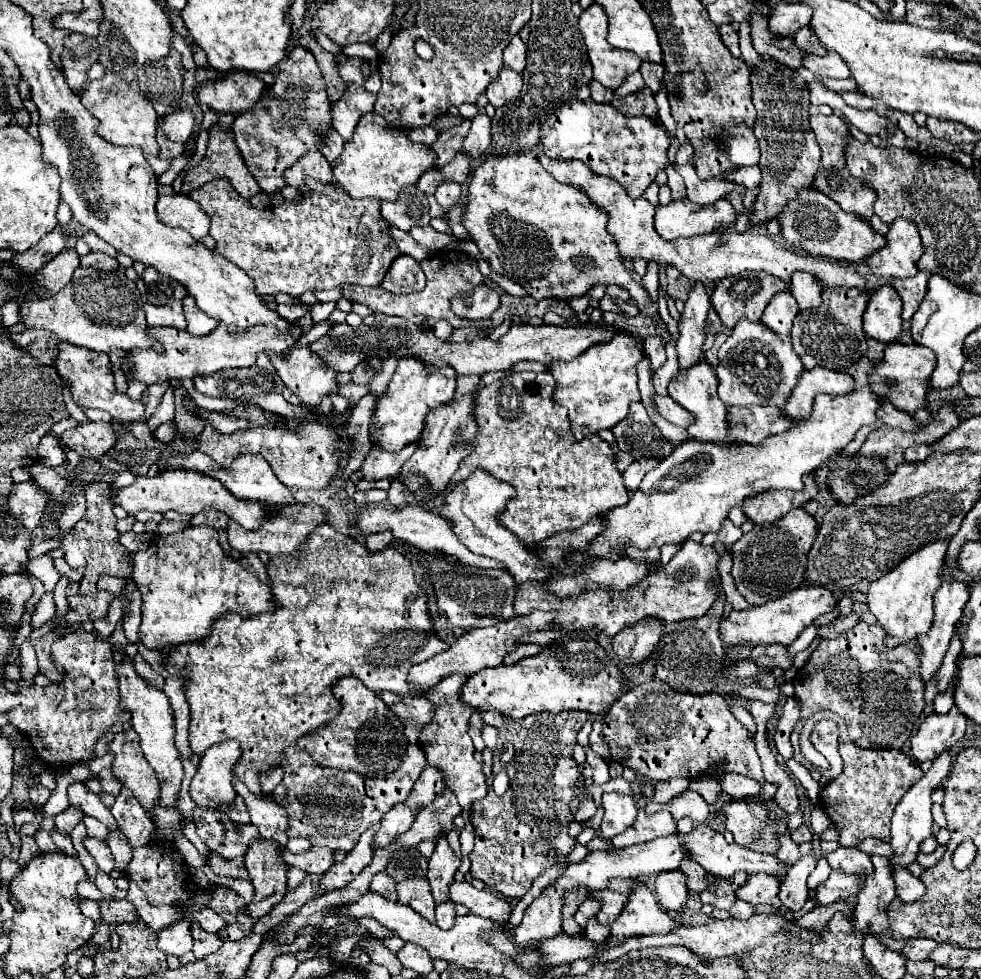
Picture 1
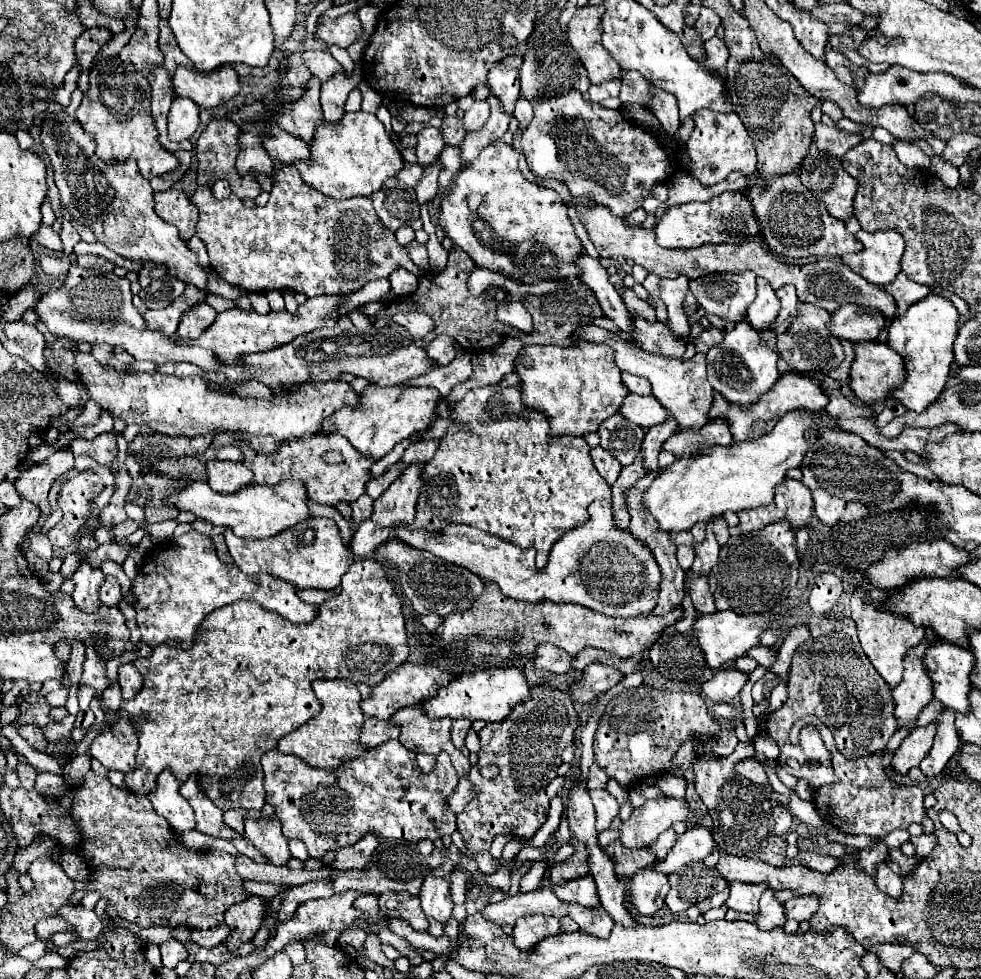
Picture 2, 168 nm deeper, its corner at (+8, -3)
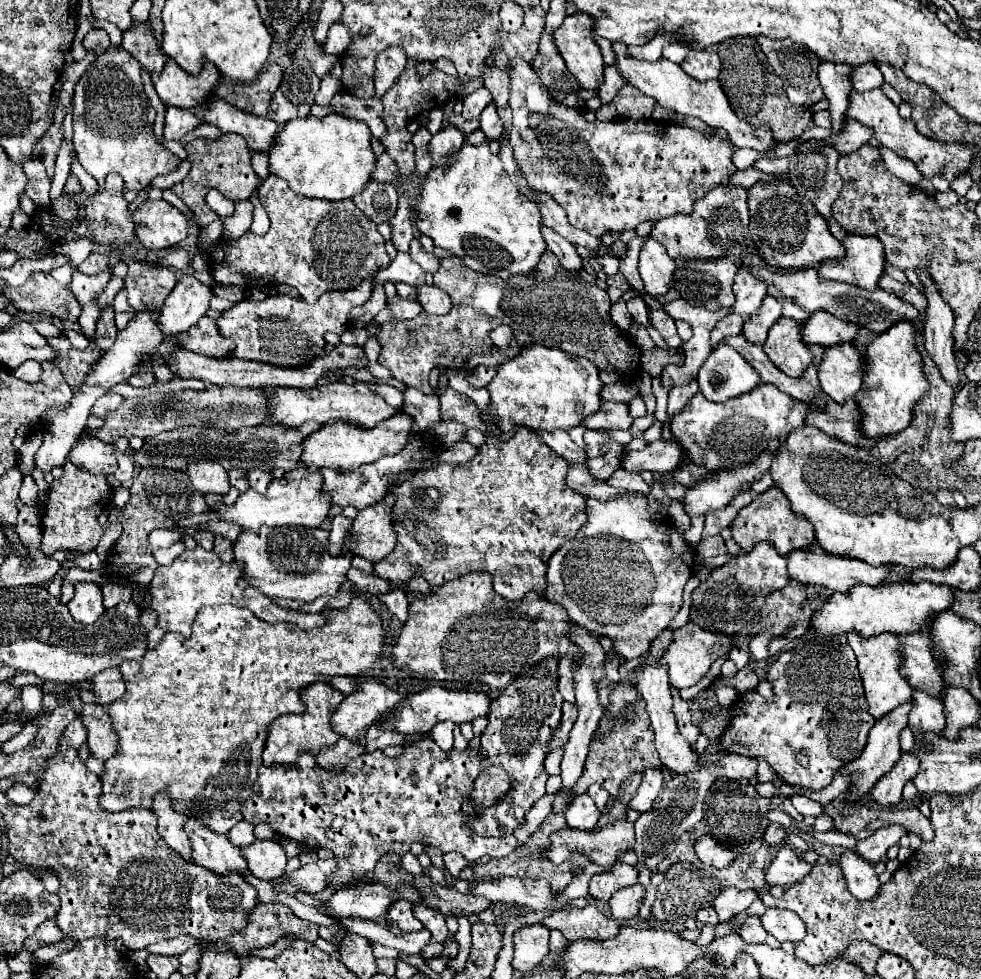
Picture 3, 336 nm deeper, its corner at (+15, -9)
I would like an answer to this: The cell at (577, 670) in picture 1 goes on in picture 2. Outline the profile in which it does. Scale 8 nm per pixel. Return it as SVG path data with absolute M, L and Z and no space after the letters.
M489 668L467 672L465 676L457 676L447 688L441 688L439 694L427 702L423 702L423 710L433 718L467 718L471 722L503 722L513 712L517 704L523 704L531 698L531 686L521 668Z

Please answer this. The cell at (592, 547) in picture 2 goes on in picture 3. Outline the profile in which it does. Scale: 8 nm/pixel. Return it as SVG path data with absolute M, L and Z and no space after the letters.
M626 492L626 494L620 494L616 498L608 498L608 502L600 502L600 500L594 500L594 498L588 498L586 500L586 534L582 534L580 538L574 538L572 542L566 542L560 550L551 556L548 561L548 568L546 573L546 579L548 584L548 590L546 590L546 598L550 602L556 602L560 606L564 606L568 610L568 616L582 628L586 628L588 632L596 634L596 636L604 636L604 638L610 638L614 642L614 650L618 654L622 654L626 660L632 660L632 658L638 658L642 656L650 642L670 624L670 620L676 616L676 612L682 608L682 590L686 586L686 582L690 580L692 576L692 566L694 566L694 548L686 542L684 534L670 526L670 524L664 524L664 526L656 526L652 522L652 512L648 508L648 498L640 492Z

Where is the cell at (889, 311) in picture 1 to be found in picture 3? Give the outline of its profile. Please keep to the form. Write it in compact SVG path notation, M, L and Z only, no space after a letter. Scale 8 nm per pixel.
M818 310L810 316L812 318L808 318L802 324L802 340L808 344L820 344L828 348L828 346L850 342L858 332L858 326L846 320L838 320L830 312Z

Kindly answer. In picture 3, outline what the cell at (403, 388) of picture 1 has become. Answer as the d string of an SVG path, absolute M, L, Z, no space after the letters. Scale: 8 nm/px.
M396 414L396 418L388 418L384 422L378 422L372 430L364 430L346 422L328 422L322 426L318 432L310 434L302 442L302 456L300 462L304 466L314 466L314 468L332 468L336 472L348 472L356 470L360 464L376 462L382 456L392 456L400 452L408 440L410 440L410 426L412 418L408 414Z

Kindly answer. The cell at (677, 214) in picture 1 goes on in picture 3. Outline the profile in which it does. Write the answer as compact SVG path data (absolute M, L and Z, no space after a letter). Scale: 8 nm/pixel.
M718 186L710 190L702 200L696 202L692 214L674 214L654 224L652 236L664 244L672 260L680 258L736 258L738 266L750 264L760 266L762 260L756 254L756 244L752 242L748 228L748 190L744 186Z

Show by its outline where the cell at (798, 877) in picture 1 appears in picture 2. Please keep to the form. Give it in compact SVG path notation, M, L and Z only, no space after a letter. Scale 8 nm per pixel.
M767 888L761 894L761 902L759 902L759 916L755 920L755 924L763 930L771 930L775 926L783 926L785 924L785 906L775 898L775 890Z

